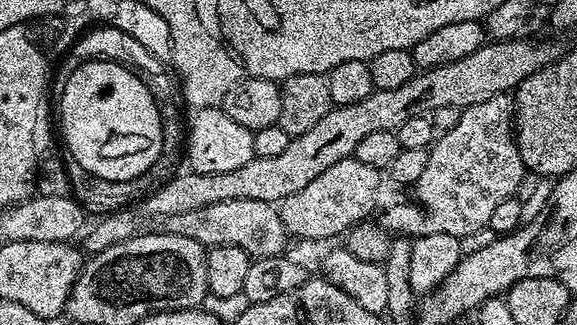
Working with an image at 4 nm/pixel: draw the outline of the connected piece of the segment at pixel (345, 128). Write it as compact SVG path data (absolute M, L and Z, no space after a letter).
M515 38L487 42L483 48L476 50L476 54L468 54L468 58L460 58L460 62L448 62L439 68L427 68L419 71L418 75L412 78L412 82L404 82L404 86L399 86L397 90L376 90L360 102L331 107L330 112L324 114L324 118L320 118L320 122L316 122L316 126L312 126L312 130L290 139L288 146L280 154L271 157L255 155L252 162L247 162L245 166L239 166L236 170L227 170L224 174L200 174L189 170L175 174L166 185L147 196L145 200L139 200L138 203L131 204L129 208L121 208L119 212L95 219L94 225L91 223L84 232L84 237L86 236L85 251L90 254L103 252L108 250L108 246L116 246L120 242L131 240L133 236L139 235L145 229L142 227L148 220L157 221L168 214L184 214L184 210L200 210L200 206L212 206L212 202L232 202L236 198L252 198L277 205L284 198L288 198L288 194L296 194L296 190L304 190L304 186L308 186L308 182L312 182L312 178L316 178L316 174L324 174L324 170L328 170L328 166L336 166L336 162L353 156L356 145L366 135L376 134L376 130L392 132L404 122L408 122L410 116L435 114L434 112L440 111L441 108L461 110L468 106L476 106L476 102L488 102L488 98L496 98L496 94L513 93L518 84L524 82L524 78L536 74L536 70L540 70L546 64L551 64L560 55L560 48L557 48L550 40L526 39Z

